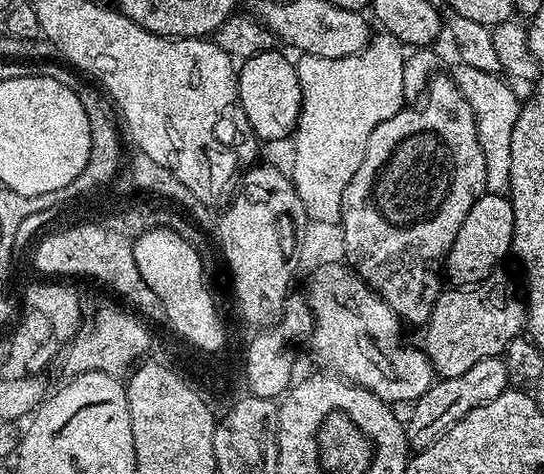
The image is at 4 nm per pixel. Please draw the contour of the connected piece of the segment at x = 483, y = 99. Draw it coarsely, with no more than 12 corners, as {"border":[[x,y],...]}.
{"border":[[463,64],[452,77],[476,116],[487,191],[512,180],[522,102],[505,77]]}

